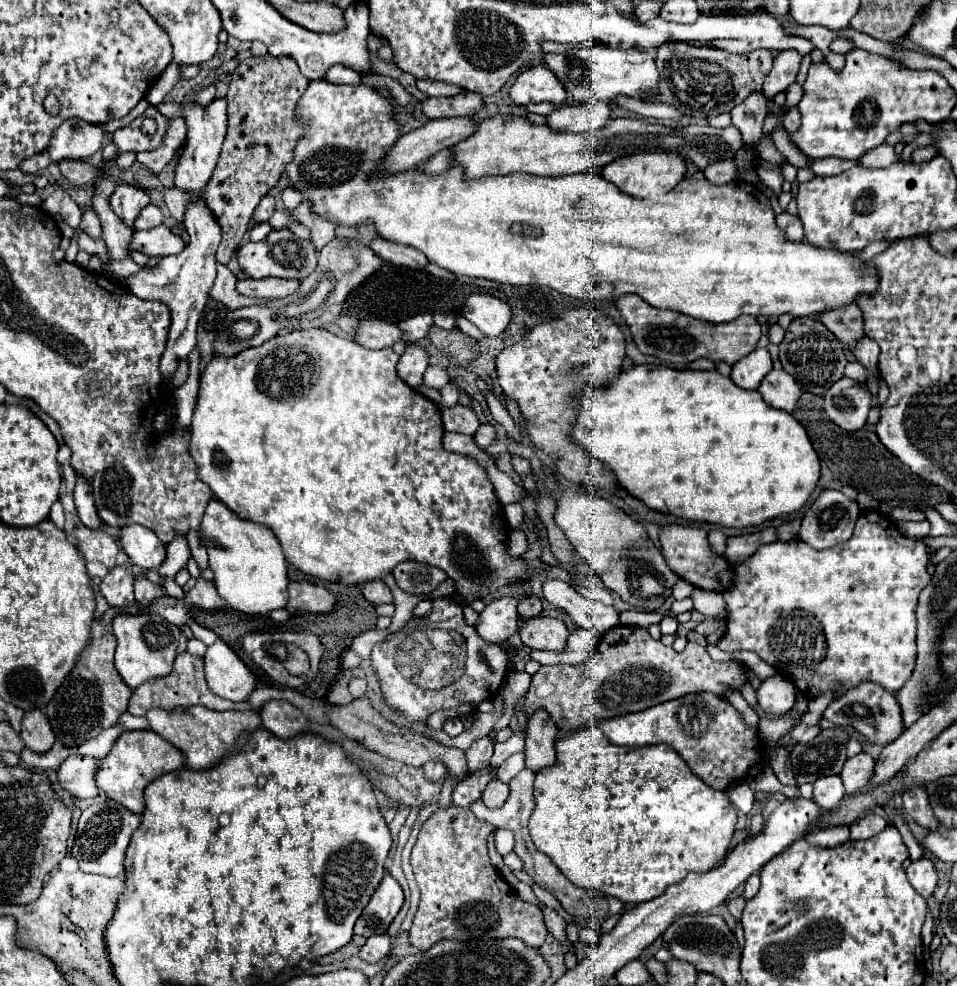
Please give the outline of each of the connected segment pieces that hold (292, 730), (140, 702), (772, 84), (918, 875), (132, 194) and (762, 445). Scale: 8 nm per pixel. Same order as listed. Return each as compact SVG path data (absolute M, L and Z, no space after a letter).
M271 699L271 701L263 703L259 717L261 717L263 727L281 739L289 739L289 737L309 729L309 723L307 723L305 715L301 713L301 709L297 709L289 701Z
M181 653L175 659L173 671L167 677L159 677L155 681L145 681L143 685L139 685L129 701L129 709L133 715L145 715L147 709L151 707L163 707L163 709L175 709L175 707L191 707L191 705L203 705L207 709L215 709L215 711L227 711L227 709L251 709L247 703L231 703L225 701L217 695L213 695L205 683L205 675L203 675L203 659L199 657L191 657L189 653Z
M787 49L787 51L781 51L779 55L775 55L773 69L767 75L767 81L763 85L765 97L773 99L779 91L785 91L795 81L799 65L801 65L801 55L795 53L793 49Z
M927 859L911 863L907 867L907 879L921 897L931 897L937 887L937 871Z
M121 185L113 191L111 195L111 209L113 213L129 227L133 229L135 225L135 217L139 215L139 211L143 207L149 205L149 197L143 189L137 189L133 185Z
M634 364L605 391L583 391L573 437L595 461L611 465L621 487L649 509L721 527L745 529L793 515L809 501L821 477L821 463L805 429L789 413L767 405L759 391L741 389L717 371Z

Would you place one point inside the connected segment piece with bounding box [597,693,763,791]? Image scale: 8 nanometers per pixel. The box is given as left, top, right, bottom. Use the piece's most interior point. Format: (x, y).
(708, 733)

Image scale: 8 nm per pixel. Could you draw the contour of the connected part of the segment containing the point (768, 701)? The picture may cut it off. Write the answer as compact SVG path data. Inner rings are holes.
M775 675L761 683L761 687L757 689L757 699L759 699L759 707L771 719L783 717L795 705L795 685L787 677Z

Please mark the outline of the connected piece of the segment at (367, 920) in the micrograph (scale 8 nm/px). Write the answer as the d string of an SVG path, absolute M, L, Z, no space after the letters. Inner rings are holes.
M385 875L375 889L367 909L363 909L359 921L355 923L355 935L371 937L375 933L387 933L387 927L403 907L403 889L399 883Z

